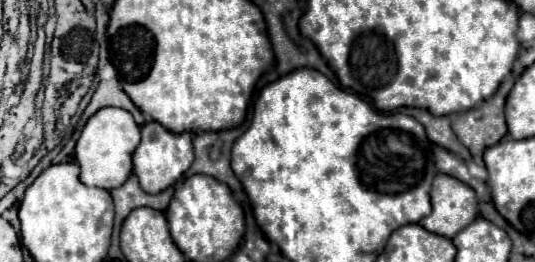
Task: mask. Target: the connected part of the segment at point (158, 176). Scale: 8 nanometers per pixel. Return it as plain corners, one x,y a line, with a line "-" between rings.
147,122
141,128
141,142
137,150
133,152
133,174
139,178
139,184
147,194
163,192
165,188
173,186
185,174
185,170
193,162
191,142
193,142
191,132
183,132
175,136
173,132
167,132
161,124
155,124
155,122

